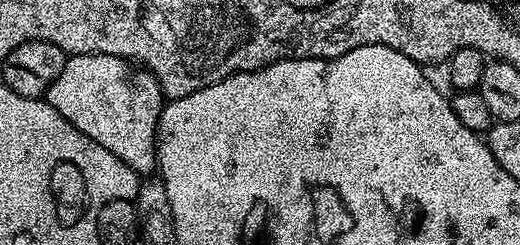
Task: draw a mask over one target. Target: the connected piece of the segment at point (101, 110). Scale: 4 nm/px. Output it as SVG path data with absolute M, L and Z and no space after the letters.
M74 54L68 57L62 72L58 72L58 80L50 84L46 100L58 111L59 114L78 132L90 136L102 148L114 152L120 160L135 170L141 176L157 169L156 160L156 129L160 123L160 113L164 110L166 101L162 91L160 91L160 81L155 74L144 68L131 70L129 63L122 58L115 58L109 54Z

